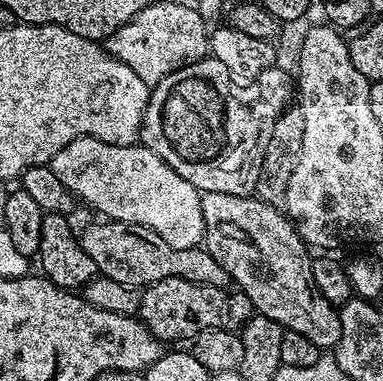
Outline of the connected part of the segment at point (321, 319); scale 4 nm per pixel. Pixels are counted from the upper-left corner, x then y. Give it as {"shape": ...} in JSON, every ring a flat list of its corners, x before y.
{"shape":[[212,192,202,194,201,211,204,213,204,248,226,272,237,289,244,292,257,313,276,320,283,329,308,336,312,344,323,350,337,347,343,329,338,311,320,293,315,282,313,257,309,246,299,235,294,223,277,206,272,206,253,195,234,196,232,193]]}

